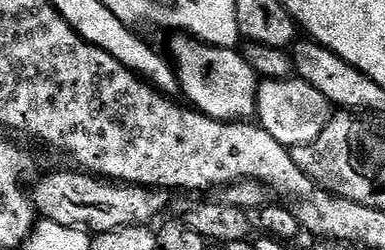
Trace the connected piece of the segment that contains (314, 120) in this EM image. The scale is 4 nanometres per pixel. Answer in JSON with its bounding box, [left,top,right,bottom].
[256,78,331,150]

